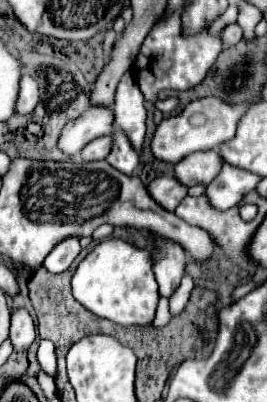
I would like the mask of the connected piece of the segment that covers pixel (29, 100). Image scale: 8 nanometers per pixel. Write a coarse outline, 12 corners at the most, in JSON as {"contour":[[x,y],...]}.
{"contour":[[31,76],[19,80],[17,114],[31,114],[43,90]]}

